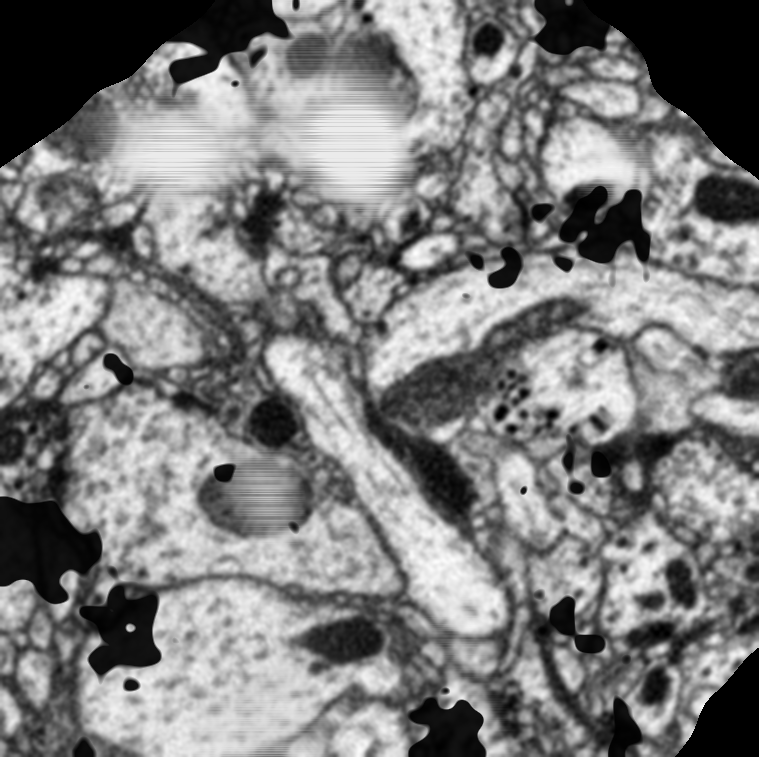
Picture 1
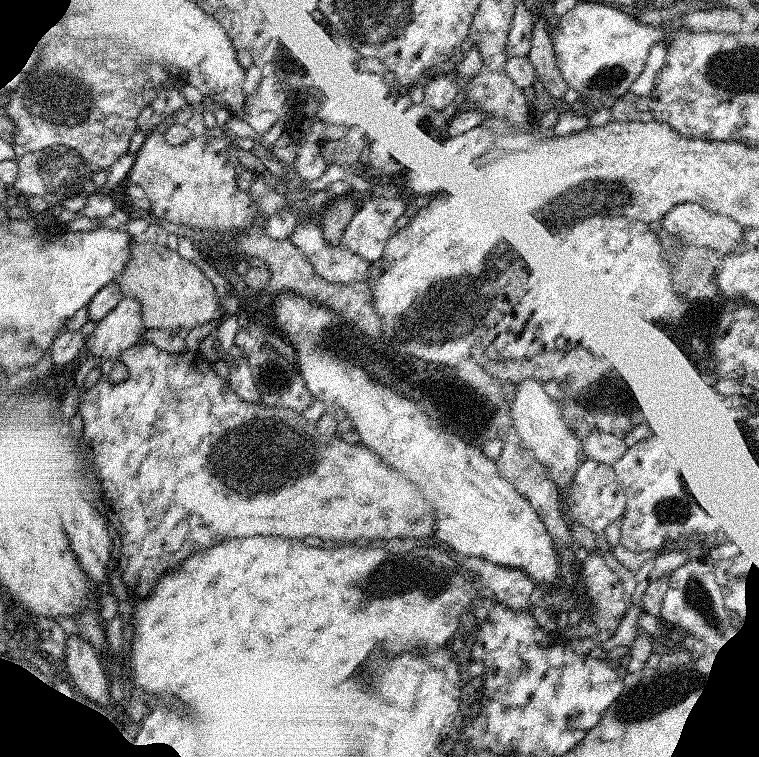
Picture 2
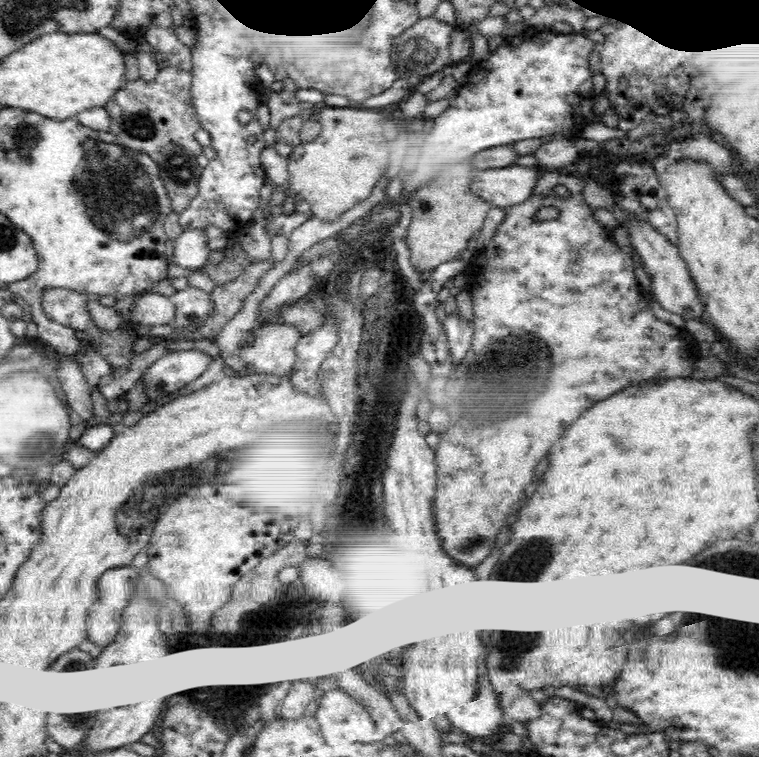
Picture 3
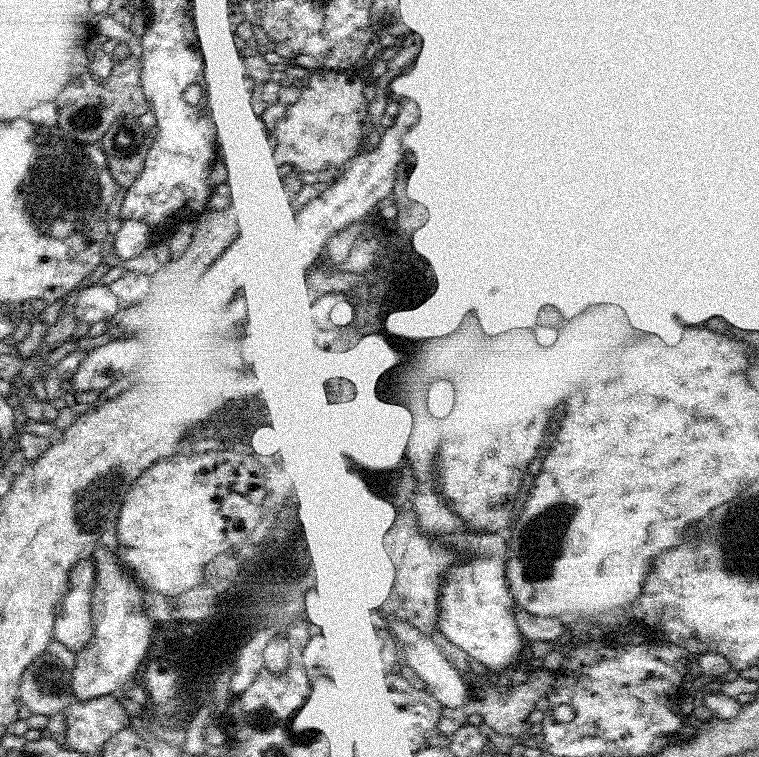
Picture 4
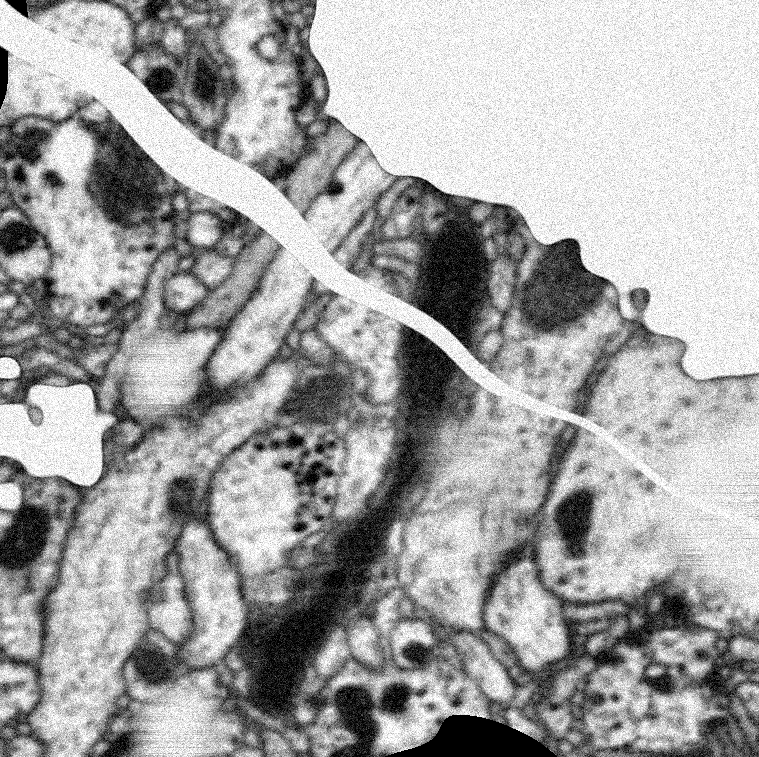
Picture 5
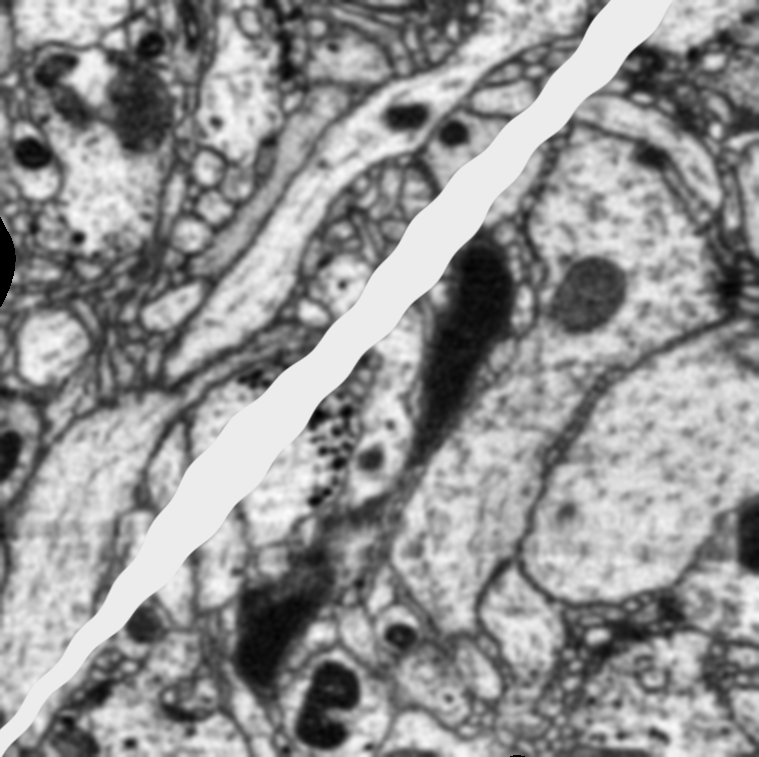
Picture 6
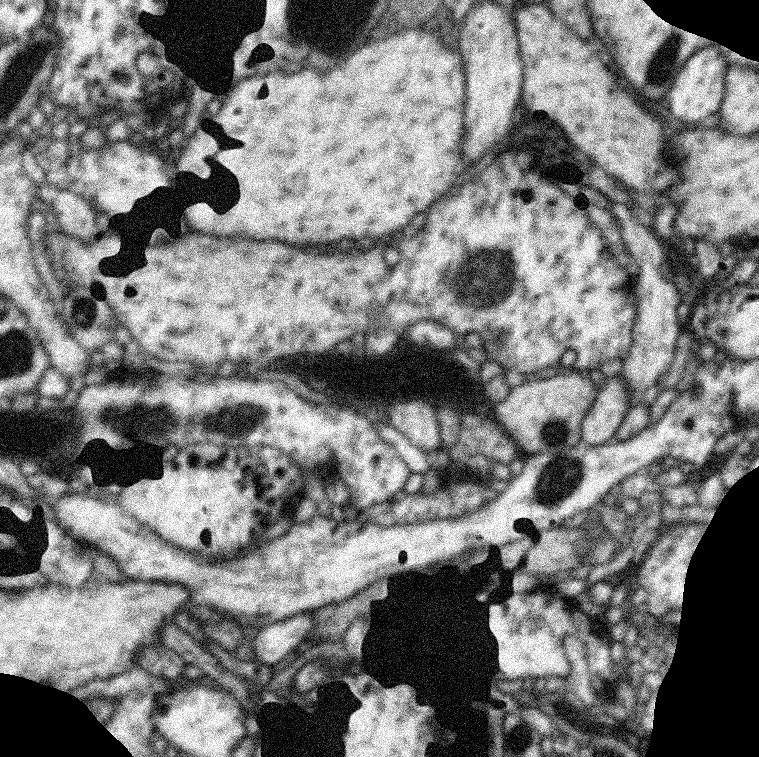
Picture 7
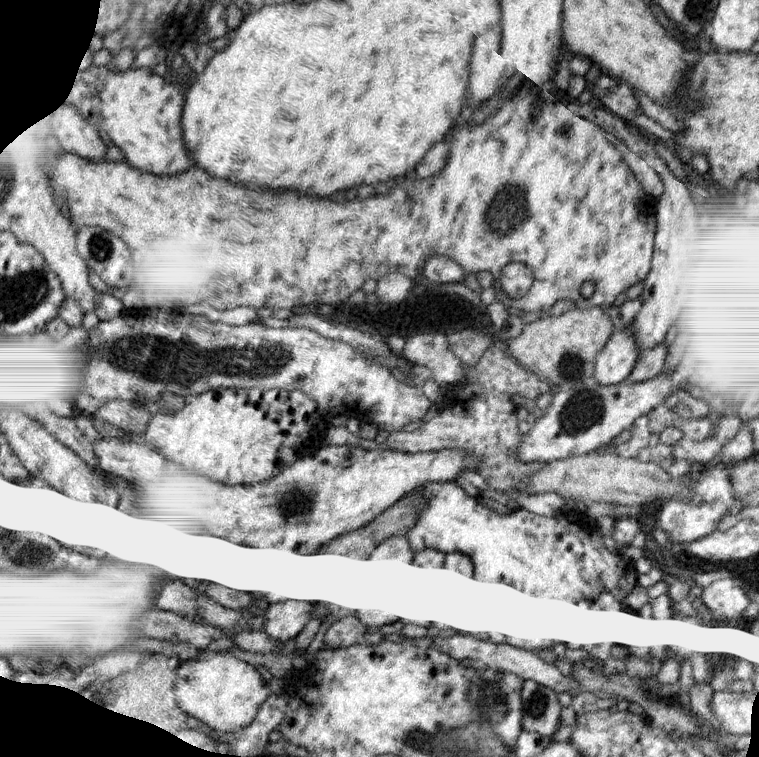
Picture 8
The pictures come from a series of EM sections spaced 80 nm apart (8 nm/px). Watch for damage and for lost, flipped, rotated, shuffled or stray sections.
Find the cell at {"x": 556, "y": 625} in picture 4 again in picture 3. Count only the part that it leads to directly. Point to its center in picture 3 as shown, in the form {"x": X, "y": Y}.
{"x": 519, "y": 707}

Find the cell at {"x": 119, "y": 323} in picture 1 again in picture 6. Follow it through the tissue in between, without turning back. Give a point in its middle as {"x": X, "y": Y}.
{"x": 465, "y": 148}

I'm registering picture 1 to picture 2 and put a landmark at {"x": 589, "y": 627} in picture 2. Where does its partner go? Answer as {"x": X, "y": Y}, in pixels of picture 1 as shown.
{"x": 540, "y": 719}

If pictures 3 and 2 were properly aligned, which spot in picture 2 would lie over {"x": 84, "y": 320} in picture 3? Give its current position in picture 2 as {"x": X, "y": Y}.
{"x": 493, "y": 44}

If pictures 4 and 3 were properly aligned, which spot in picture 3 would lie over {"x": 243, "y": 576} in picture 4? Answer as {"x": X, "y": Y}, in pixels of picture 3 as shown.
{"x": 266, "y": 597}

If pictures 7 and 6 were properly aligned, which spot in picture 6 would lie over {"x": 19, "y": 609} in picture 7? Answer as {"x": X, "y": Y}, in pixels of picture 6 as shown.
{"x": 79, "y": 564}

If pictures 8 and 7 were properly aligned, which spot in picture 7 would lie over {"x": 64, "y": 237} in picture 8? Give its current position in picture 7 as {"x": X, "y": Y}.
{"x": 44, "y": 301}

